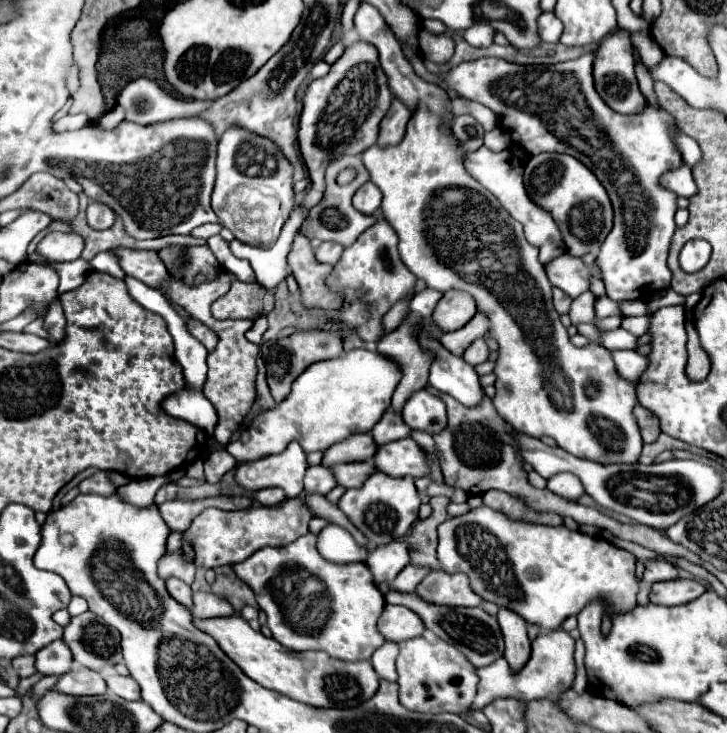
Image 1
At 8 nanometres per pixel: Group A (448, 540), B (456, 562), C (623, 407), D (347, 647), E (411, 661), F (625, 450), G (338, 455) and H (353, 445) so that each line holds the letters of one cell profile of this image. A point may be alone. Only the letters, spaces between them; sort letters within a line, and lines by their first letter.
A B
C F
D
E
G H

